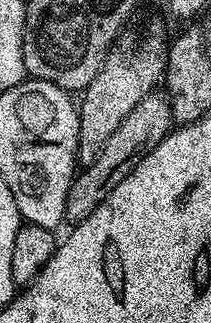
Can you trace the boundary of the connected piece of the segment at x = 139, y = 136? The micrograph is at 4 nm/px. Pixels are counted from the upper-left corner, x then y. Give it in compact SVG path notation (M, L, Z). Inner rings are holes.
M159 89L141 97L141 101L137 101L129 117L125 117L125 121L121 121L121 125L117 125L115 132L110 135L109 141L105 141L105 149L99 154L97 161L93 161L93 165L82 168L71 180L71 188L65 201L64 220L71 225L85 221L85 217L89 217L89 213L93 213L93 209L97 209L97 205L101 205L101 201L105 201L105 197L109 197L109 193L113 193L113 189L117 189L117 185L121 185L121 181L129 177L132 169L172 129L170 98Z

